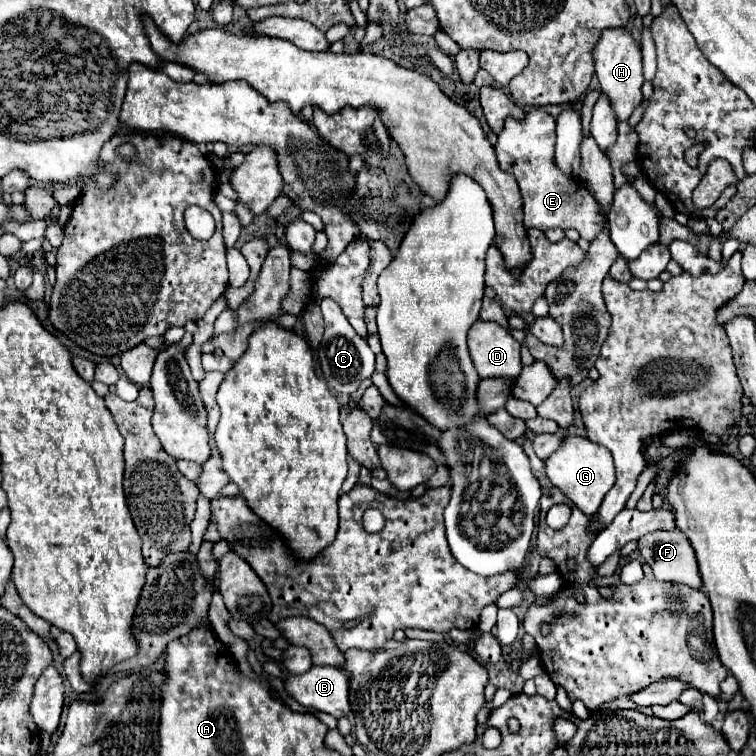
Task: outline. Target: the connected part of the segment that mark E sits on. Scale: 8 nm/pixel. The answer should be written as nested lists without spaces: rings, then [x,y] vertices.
[[[531,109],[525,113],[525,119],[505,119],[505,127],[499,133],[499,141],[495,145],[499,167],[511,173],[517,179],[517,185],[523,195],[523,213],[527,229],[553,229],[559,227],[563,231],[577,229],[583,239],[591,241],[597,231],[603,229],[601,215],[597,213],[599,205],[585,185],[577,185],[577,181],[569,175],[563,175],[555,165],[555,121],[543,109]]]

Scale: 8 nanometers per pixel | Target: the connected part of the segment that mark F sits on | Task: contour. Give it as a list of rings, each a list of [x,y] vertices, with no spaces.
[[[675,529],[675,531],[649,533],[649,535],[639,539],[639,551],[641,551],[643,559],[653,569],[653,575],[659,581],[675,581],[675,583],[685,583],[693,589],[703,589],[703,581],[701,581],[701,575],[699,575],[695,551],[693,551],[689,539],[681,531]]]

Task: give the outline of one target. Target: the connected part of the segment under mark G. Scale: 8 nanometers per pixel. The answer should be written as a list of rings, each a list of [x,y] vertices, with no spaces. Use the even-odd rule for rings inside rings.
[[[577,435],[565,437],[559,449],[551,453],[549,459],[545,459],[545,473],[549,481],[563,495],[567,495],[585,515],[595,515],[607,491],[615,485],[615,465],[611,453],[605,447],[589,441],[587,437],[577,437]]]

